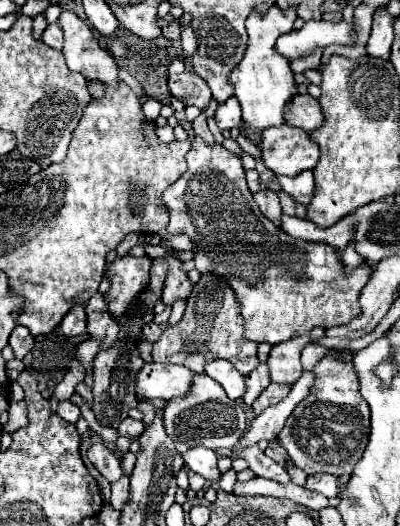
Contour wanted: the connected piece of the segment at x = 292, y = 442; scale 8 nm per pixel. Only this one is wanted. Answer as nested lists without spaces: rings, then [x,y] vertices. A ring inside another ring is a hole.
[[[325,355],[313,367],[313,373],[317,375],[313,391],[309,391],[309,395],[295,407],[293,415],[289,415],[277,441],[283,445],[293,465],[303,469],[307,475],[351,475],[367,447],[369,431],[369,407],[359,393],[353,359],[351,355],[343,359]]]

